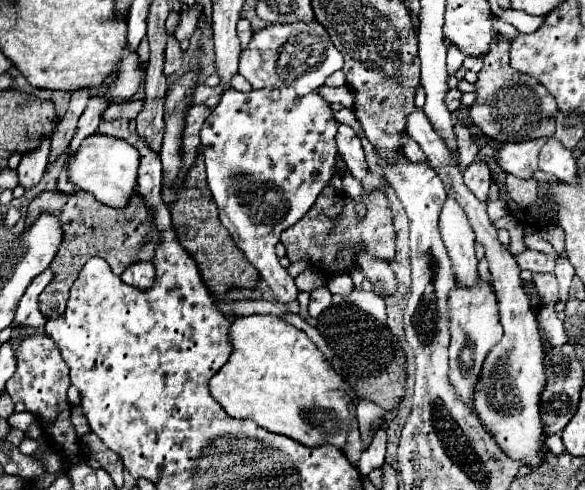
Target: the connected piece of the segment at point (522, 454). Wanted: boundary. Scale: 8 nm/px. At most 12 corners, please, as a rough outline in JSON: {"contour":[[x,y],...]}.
{"contour":[[422,109],[408,133],[486,247],[504,337],[474,385],[474,413],[510,459],[548,451],[544,345],[514,255],[464,185]]}

